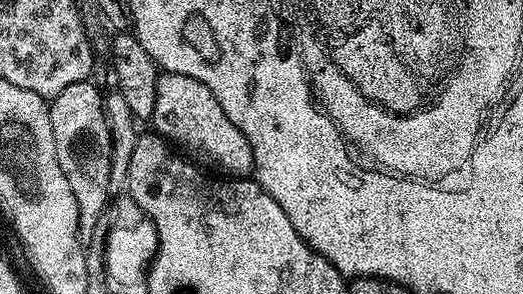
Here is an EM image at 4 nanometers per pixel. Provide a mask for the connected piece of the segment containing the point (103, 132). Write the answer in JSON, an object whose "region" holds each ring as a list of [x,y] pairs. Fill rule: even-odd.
{"region":[[[87,79],[64,87],[60,95],[50,102],[52,119],[52,139],[56,139],[56,159],[64,179],[76,199],[78,208],[78,238],[83,247],[91,244],[90,236],[98,229],[102,212],[107,212],[106,200],[111,200],[110,176],[112,175],[112,155],[114,137],[110,127],[107,106],[102,106],[102,93]]]}

